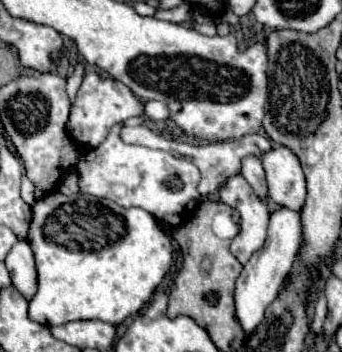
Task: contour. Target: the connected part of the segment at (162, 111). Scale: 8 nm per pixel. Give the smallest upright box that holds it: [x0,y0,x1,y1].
[137,101,169,123]

